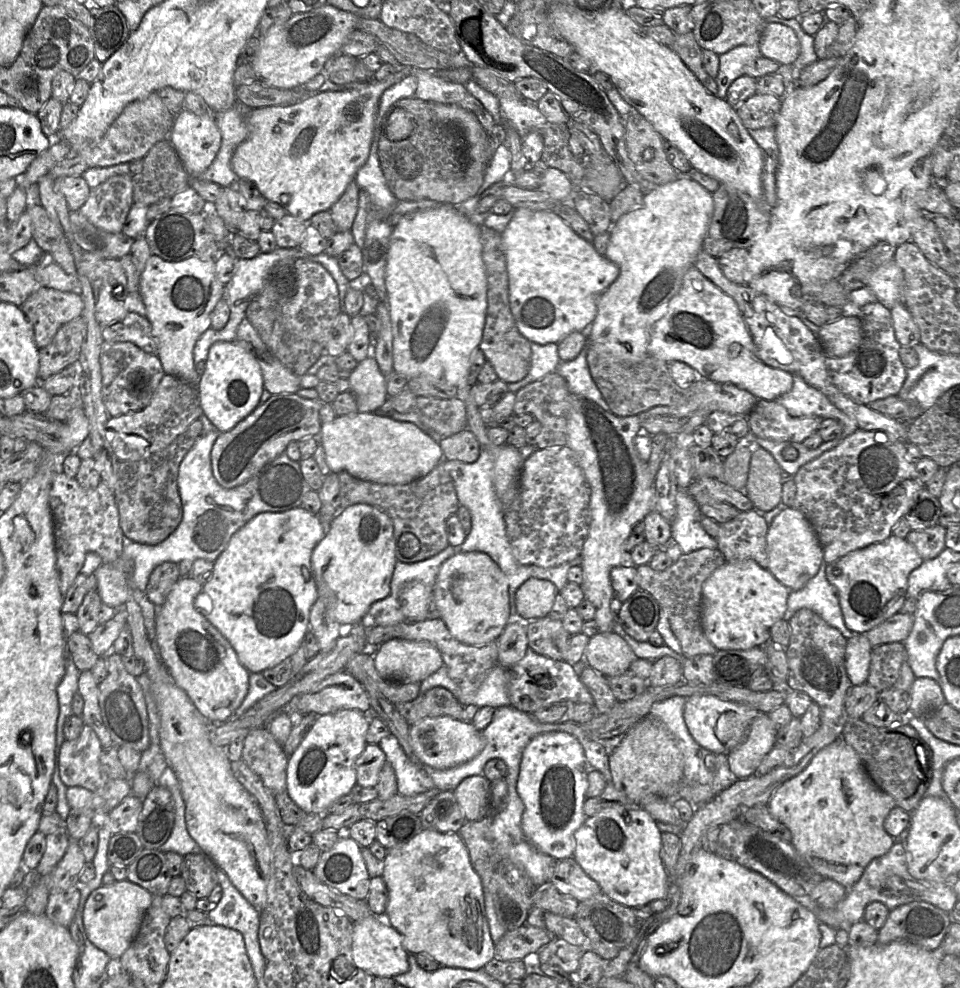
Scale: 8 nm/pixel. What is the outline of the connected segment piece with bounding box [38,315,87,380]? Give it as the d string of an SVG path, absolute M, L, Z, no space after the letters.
M80 315L62 325L52 342L39 349L38 375L42 380L59 373L79 359L86 331L86 322Z

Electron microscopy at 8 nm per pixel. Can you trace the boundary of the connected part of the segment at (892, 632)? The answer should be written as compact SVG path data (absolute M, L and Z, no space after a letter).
M898 612L865 633L873 648L886 643L903 642L912 631L914 616Z

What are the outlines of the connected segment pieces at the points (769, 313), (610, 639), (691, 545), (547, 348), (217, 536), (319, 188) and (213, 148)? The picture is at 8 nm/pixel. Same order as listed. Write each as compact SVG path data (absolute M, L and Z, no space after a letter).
M701 250L694 260L694 267L714 283L725 294L732 297L749 329L758 358L766 365L799 375L809 385L817 388L843 413L855 421L859 429L882 431L891 439L908 442L908 424L901 420L874 411L868 405L859 404L845 395L832 381L826 366L826 355L821 342L800 319L799 316L786 314L779 305L764 294L746 284L737 284L725 277L717 259Z
M598 632L590 637L583 662L605 677L624 674L636 656L615 632Z
M687 488L676 495L676 516L671 523L671 535L683 554L702 548L718 549L716 539L707 534L701 525L702 513Z
M531 343L531 352L531 365L527 376L518 382L509 383L508 388L510 392L516 394L518 390L526 385L556 372L561 362L557 343L546 345Z
M215 429L205 435L201 435L195 441L193 446L188 450L188 452L185 454L184 458L182 459L182 461L179 465L177 482L178 482L179 494L181 497L182 506L183 506L183 516L182 516L182 520L181 520L180 524L178 525L178 527L176 528L176 530L172 534L170 534L170 536L168 536L164 541L162 541L161 543L156 544L156 545L142 544L142 543L135 542L125 536L123 537L124 543L123 543L122 558L124 559L124 562L125 562L125 574L126 574L126 559L129 558L129 561L131 563L133 563L132 583L137 588L139 588L141 591L146 592L149 576L150 576L151 572L153 571L153 569L157 565L159 565L163 562L174 562L174 563L178 564L179 562L183 561L183 560L194 561L198 558L202 558L202 559L206 559L206 560L214 562L218 558L218 556L222 553L222 551L226 548L232 535L237 530L239 530L242 526L244 526L249 520L251 520L255 515L262 513L262 512L283 512L283 511L286 511L286 510L289 510L292 508L301 507L300 505L303 500L303 497L305 496L305 494L309 490L311 490L309 485L307 484L307 482L305 481L305 479L303 477L299 461L291 460L285 452L282 453L277 458L275 458L270 463L268 463L267 465L265 465L254 477L252 477L246 483L244 483L240 486L231 488L231 489L223 488L222 486L220 486L218 484L218 482L216 481L216 479L213 476L212 469L211 469L211 460L210 460L211 448L216 440L216 438L218 437L219 433L221 433L221 432L218 432Z
M398 71L388 79L380 82L375 81L373 84L364 88L349 89L344 91L318 92L292 105L246 109L245 119L248 127L248 136L241 144L238 145L233 153L231 158L232 170L236 174L237 178L247 179L253 182L266 200L281 205L285 209L286 213L303 222L308 222L316 213L329 211L334 203L336 203L344 193L348 184L355 180L357 171L366 163L369 157L371 145L374 139L376 113L382 94L385 90L400 82L404 78L405 75Z
M182 109L174 115L169 142L189 177L198 177L212 163L221 145L213 114L196 115Z

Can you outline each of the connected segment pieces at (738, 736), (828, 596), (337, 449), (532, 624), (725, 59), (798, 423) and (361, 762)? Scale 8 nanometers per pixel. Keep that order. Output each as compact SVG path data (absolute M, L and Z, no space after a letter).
M692 695L686 700L683 717L691 736L701 747L728 755L745 741L750 725L759 713L747 705L725 701L713 695Z
M823 561L817 574L803 588L790 591L784 618L789 620L799 609L808 608L817 613L830 626L838 629L846 639L849 639L855 633L844 623L838 591L828 581L826 567L827 563Z
M356 412L322 423L318 441L325 450L327 464L332 472L346 472L358 479L378 484L398 485L413 482L429 474L444 459L439 443L413 423L396 421L374 413Z
M546 616L526 622L525 629L531 650L550 659L564 661L571 635L561 620Z
M759 44L740 45L719 55L719 70L715 78L717 83L716 96L725 99L734 80L745 75L745 65L761 56Z
M759 400L747 415L750 433L778 442L803 442L817 431L823 419L819 416L791 416L775 400Z
M367 744L355 762L357 785L375 788L386 761L387 757L378 744Z

